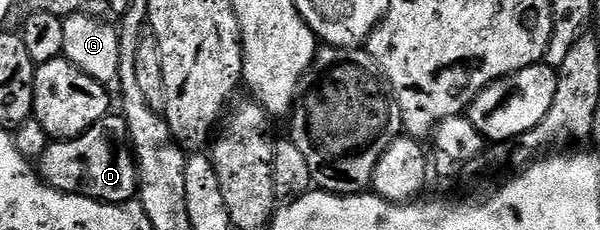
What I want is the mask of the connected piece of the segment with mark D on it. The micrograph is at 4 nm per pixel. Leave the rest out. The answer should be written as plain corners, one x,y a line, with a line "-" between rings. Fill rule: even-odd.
122,115
102,117
93,127
86,129
72,141
52,140
47,150
37,162
37,172
44,183
62,193
77,193
94,201
104,201
106,205
122,205
130,201
139,191
139,173
135,161
135,152
131,146
129,127

